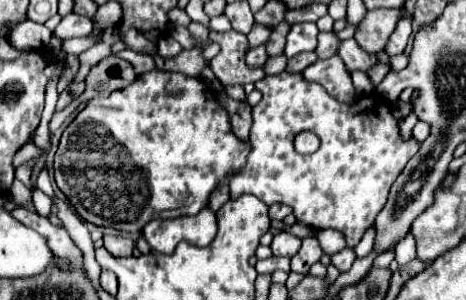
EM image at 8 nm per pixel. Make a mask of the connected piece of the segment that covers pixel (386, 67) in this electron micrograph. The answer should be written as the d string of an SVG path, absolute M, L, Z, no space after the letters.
M377 57L377 63L367 71L367 75L369 75L369 79L371 79L373 89L383 81L385 73L389 73L389 71L391 71L391 65L389 65L389 63L383 63L383 61Z

